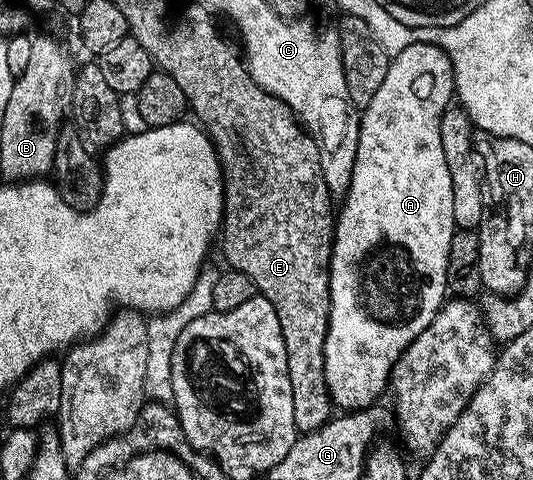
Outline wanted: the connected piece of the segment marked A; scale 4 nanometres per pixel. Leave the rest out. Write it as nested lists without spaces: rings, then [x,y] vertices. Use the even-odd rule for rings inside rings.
[[[415,43],[406,49],[402,49],[402,53],[391,56],[388,68],[386,69],[386,78],[382,80],[382,86],[379,87],[378,93],[374,93],[374,98],[370,100],[370,105],[362,108],[360,116],[360,136],[358,137],[358,153],[354,157],[354,169],[350,177],[350,185],[348,192],[342,197],[341,205],[338,207],[338,214],[334,219],[334,234],[332,236],[332,260],[330,261],[330,269],[328,276],[330,277],[330,317],[328,318],[328,332],[326,333],[326,345],[324,346],[324,356],[326,357],[326,385],[328,392],[332,394],[333,404],[337,408],[343,409],[348,413],[360,413],[365,409],[363,407],[371,408],[376,398],[379,397],[383,391],[387,392],[390,387],[390,380],[392,377],[392,366],[400,360],[401,355],[409,347],[412,342],[422,333],[422,329],[426,329],[430,325],[430,321],[434,321],[434,317],[444,306],[446,296],[449,294],[448,278],[446,277],[446,265],[448,264],[448,254],[450,253],[450,241],[452,234],[458,230],[456,222],[454,221],[454,189],[450,181],[450,169],[446,169],[446,153],[442,153],[442,133],[440,132],[440,122],[442,121],[442,113],[453,102],[454,99],[454,84],[452,81],[452,66],[446,57],[446,53],[442,48],[437,47],[435,43]]]

